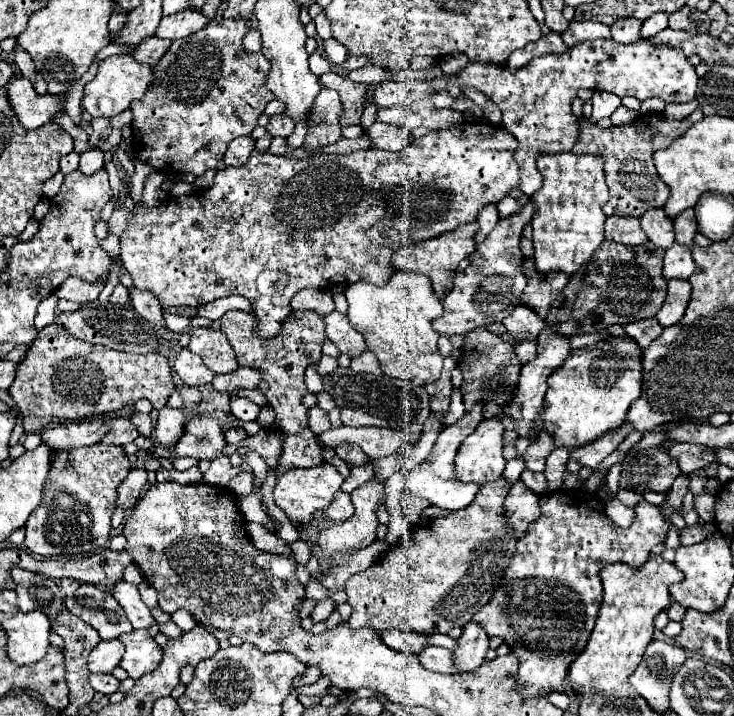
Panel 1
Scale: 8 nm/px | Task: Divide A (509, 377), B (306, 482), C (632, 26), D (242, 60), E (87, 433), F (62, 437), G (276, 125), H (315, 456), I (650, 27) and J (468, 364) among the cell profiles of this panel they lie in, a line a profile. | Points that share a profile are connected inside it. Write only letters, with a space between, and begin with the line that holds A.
A J
B
C
D
E F
G
H
I

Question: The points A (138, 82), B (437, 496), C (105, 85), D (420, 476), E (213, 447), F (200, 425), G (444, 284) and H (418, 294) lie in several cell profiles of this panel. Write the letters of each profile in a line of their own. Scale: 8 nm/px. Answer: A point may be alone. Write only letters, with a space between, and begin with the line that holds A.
A C
B D
E F
G
H

